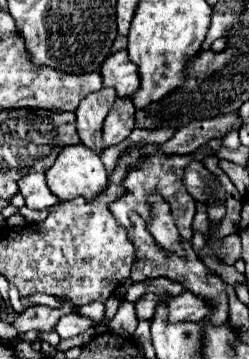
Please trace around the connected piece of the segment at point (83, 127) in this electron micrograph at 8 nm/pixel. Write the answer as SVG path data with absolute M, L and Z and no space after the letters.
M102 88L98 92L88 94L80 106L76 108L76 126L78 134L84 146L88 146L94 152L102 152L100 148L100 132L102 132L102 122L112 108L116 100L114 88Z

